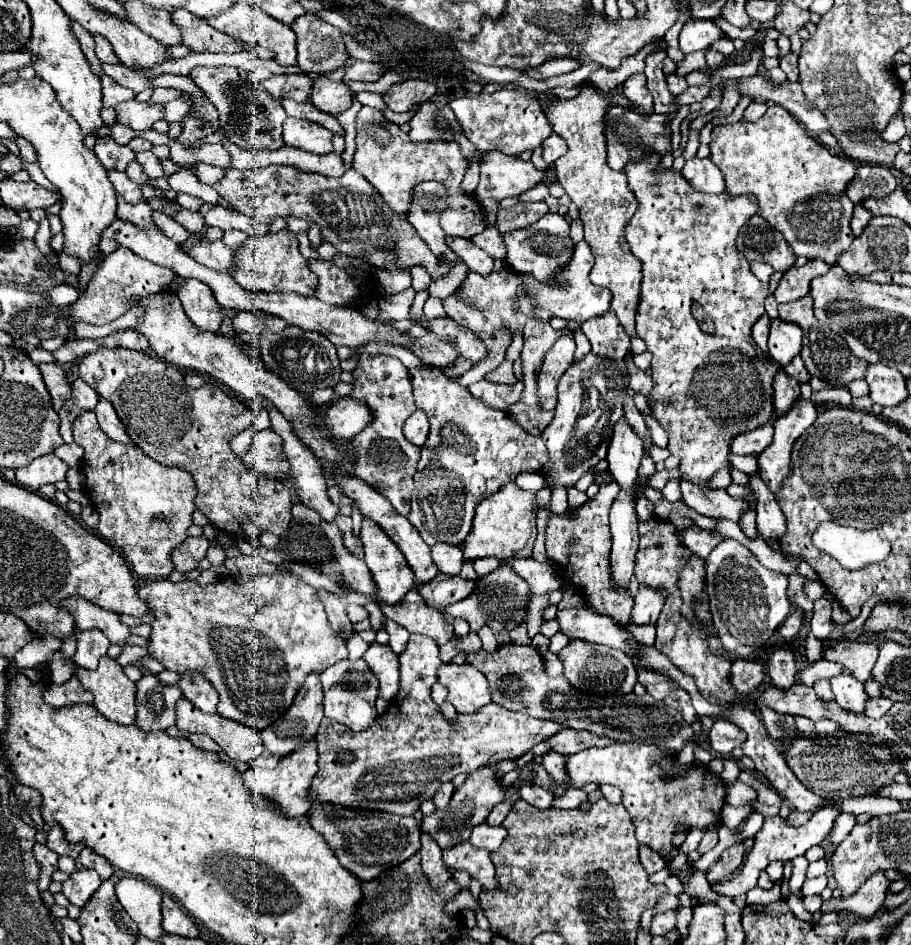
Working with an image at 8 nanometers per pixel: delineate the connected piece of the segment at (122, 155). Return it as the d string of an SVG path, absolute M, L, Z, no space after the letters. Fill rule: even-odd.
M98 138L94 152L106 170L124 172L128 162L134 160L134 152L128 146L116 144L112 138Z

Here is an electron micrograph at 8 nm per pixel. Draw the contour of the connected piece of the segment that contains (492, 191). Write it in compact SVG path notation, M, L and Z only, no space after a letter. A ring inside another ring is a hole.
M496 150L482 154L480 172L480 182L474 192L476 198L494 198L498 202L522 194L546 178L546 174L536 170L532 162L522 162L518 156L506 156Z

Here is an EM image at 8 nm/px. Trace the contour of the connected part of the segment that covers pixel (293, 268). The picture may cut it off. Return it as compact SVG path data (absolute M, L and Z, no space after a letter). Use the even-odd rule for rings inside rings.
M288 228L264 236L246 238L238 250L230 268L230 276L250 292L298 292L298 294L314 294L318 276L310 272L306 266L306 258L298 250L296 234Z

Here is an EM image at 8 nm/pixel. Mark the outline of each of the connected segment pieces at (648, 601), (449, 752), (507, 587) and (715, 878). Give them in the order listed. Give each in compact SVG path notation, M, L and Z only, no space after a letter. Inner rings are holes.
M640 586L638 596L634 598L632 608L632 624L656 624L658 614L662 610L664 596L648 586Z
M412 634L406 650L400 652L398 658L400 680L394 710L384 712L362 732L352 732L330 718L322 718L316 734L320 740L320 770L310 784L310 804L340 804L352 810L380 810L414 816L420 804L436 794L440 784L450 782L462 772L468 774L480 766L494 764L496 760L516 760L524 752L530 752L534 744L544 742L562 730L556 722L510 712L494 702L482 708L482 718L478 714L462 714L458 716L458 722L448 722L438 704L430 698L430 689L438 680L438 666L442 664L434 640ZM404 700L418 700L418 710L406 710L401 704Z
M500 564L494 572L476 580L474 594L470 594L470 598L464 598L462 602L454 602L454 606L448 606L446 612L450 616L464 618L470 624L472 632L480 632L482 626L490 626L498 634L500 630L510 630L518 626L518 620L526 616L526 604L530 596L532 592L528 582L522 576L518 576L510 564Z
M738 842L734 846L730 846L728 850L724 850L720 860L708 870L708 874L706 874L708 882L714 886L714 884L722 882L722 878L730 878L730 874L734 874L734 870L738 870L738 866L742 866L744 854L746 854L746 850L744 850L742 842Z

